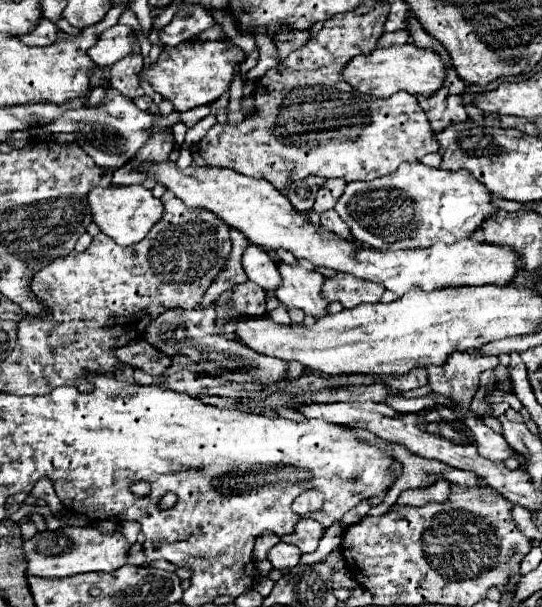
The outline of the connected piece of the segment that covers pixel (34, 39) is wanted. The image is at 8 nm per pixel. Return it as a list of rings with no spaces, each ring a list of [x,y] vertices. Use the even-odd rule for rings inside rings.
[[[40,19],[30,33],[20,35],[20,41],[24,45],[40,45],[40,47],[50,45],[54,41],[54,37],[56,37],[56,31],[58,31],[58,27],[52,21]]]

